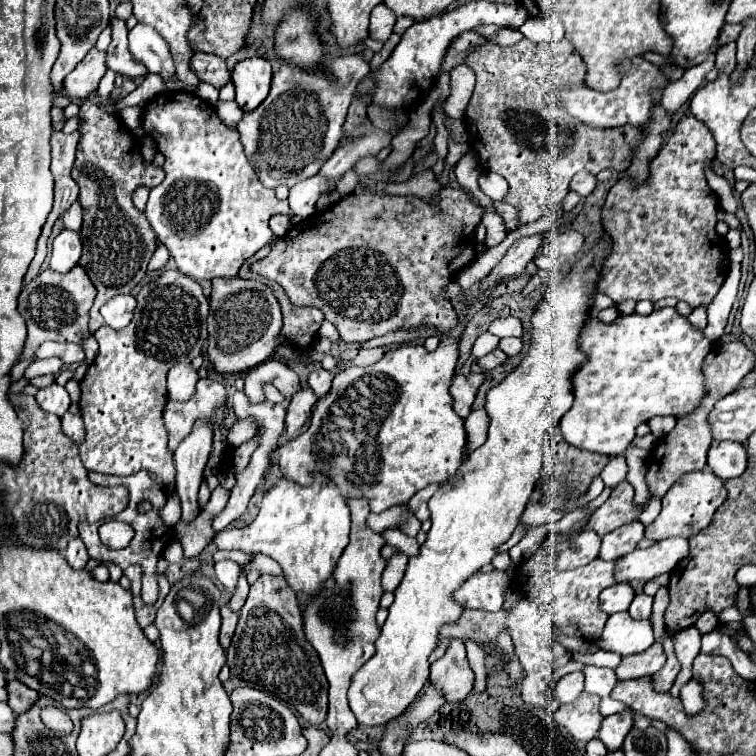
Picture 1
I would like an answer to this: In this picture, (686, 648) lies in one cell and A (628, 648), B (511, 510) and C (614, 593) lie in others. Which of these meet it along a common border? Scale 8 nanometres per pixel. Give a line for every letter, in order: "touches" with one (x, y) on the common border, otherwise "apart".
A: apart
B: apart
C: apart

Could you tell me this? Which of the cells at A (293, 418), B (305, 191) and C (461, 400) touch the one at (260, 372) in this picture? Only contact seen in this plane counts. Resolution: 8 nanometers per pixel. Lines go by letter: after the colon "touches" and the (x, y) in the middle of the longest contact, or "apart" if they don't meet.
A: touches (296, 392)
B: apart
C: apart

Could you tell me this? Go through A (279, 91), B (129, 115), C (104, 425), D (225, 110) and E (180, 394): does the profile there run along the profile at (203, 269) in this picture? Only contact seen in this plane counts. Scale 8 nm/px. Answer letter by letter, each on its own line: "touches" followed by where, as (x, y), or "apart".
A: touches (250, 162)
B: touches (140, 118)
C: touches (188, 276)
D: touches (221, 118)
E: apart

